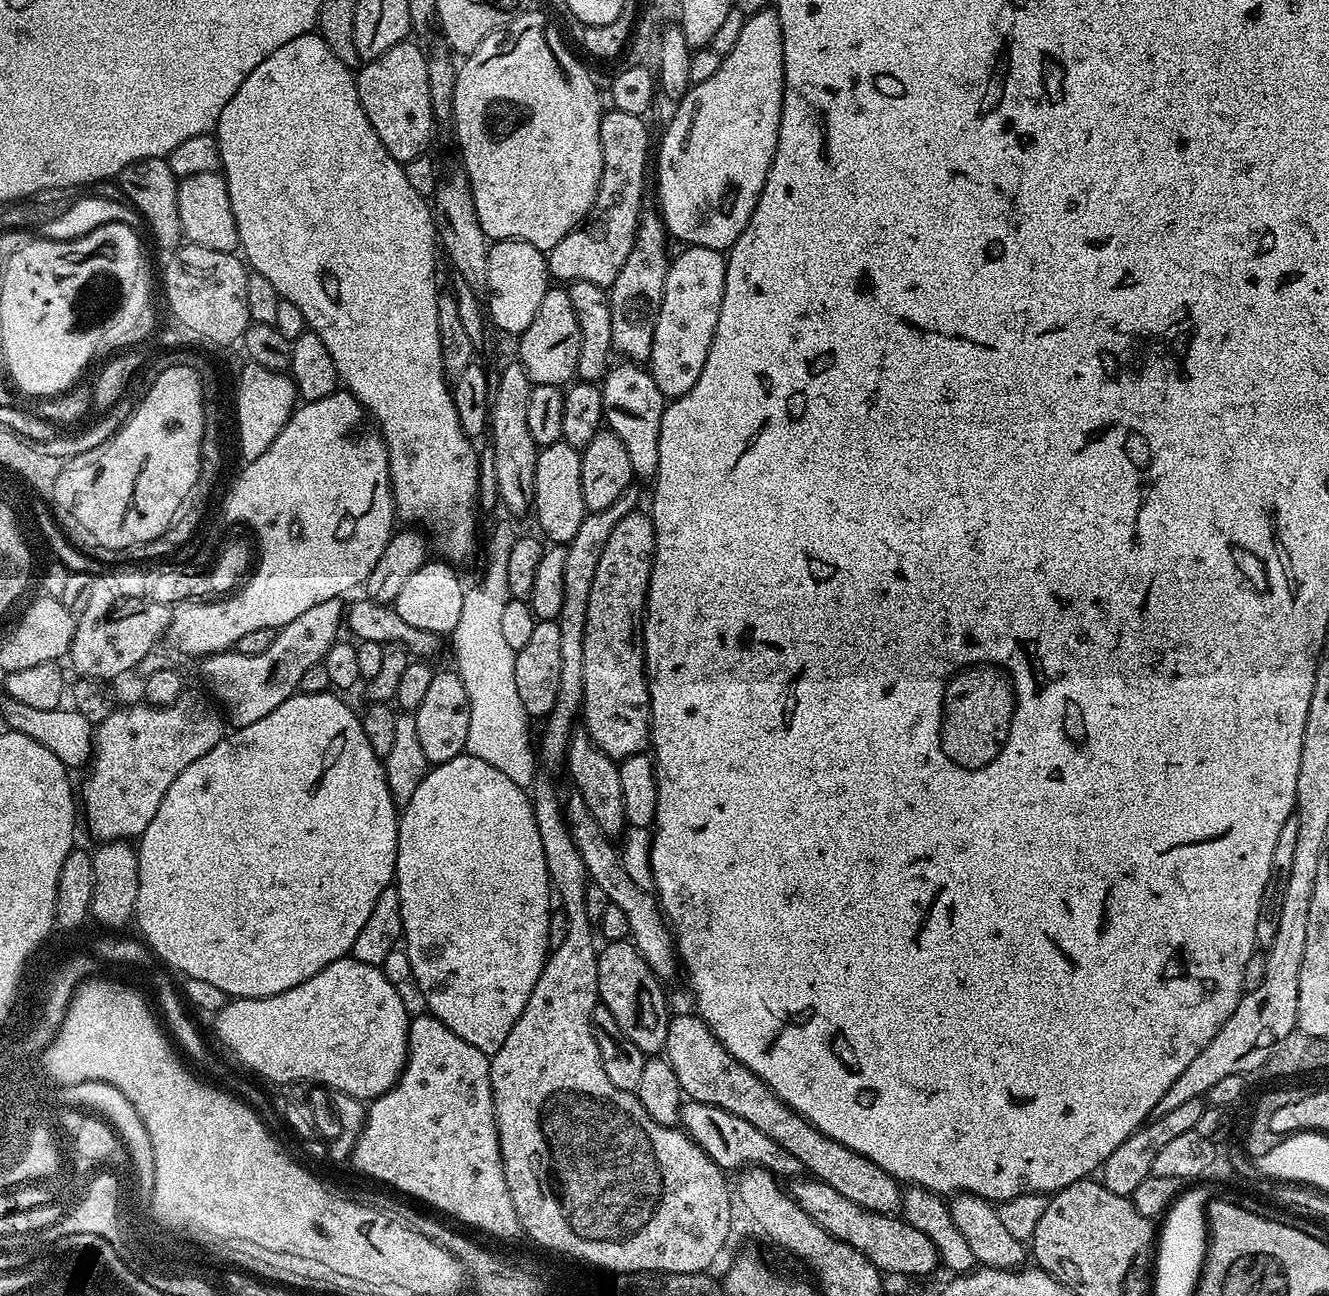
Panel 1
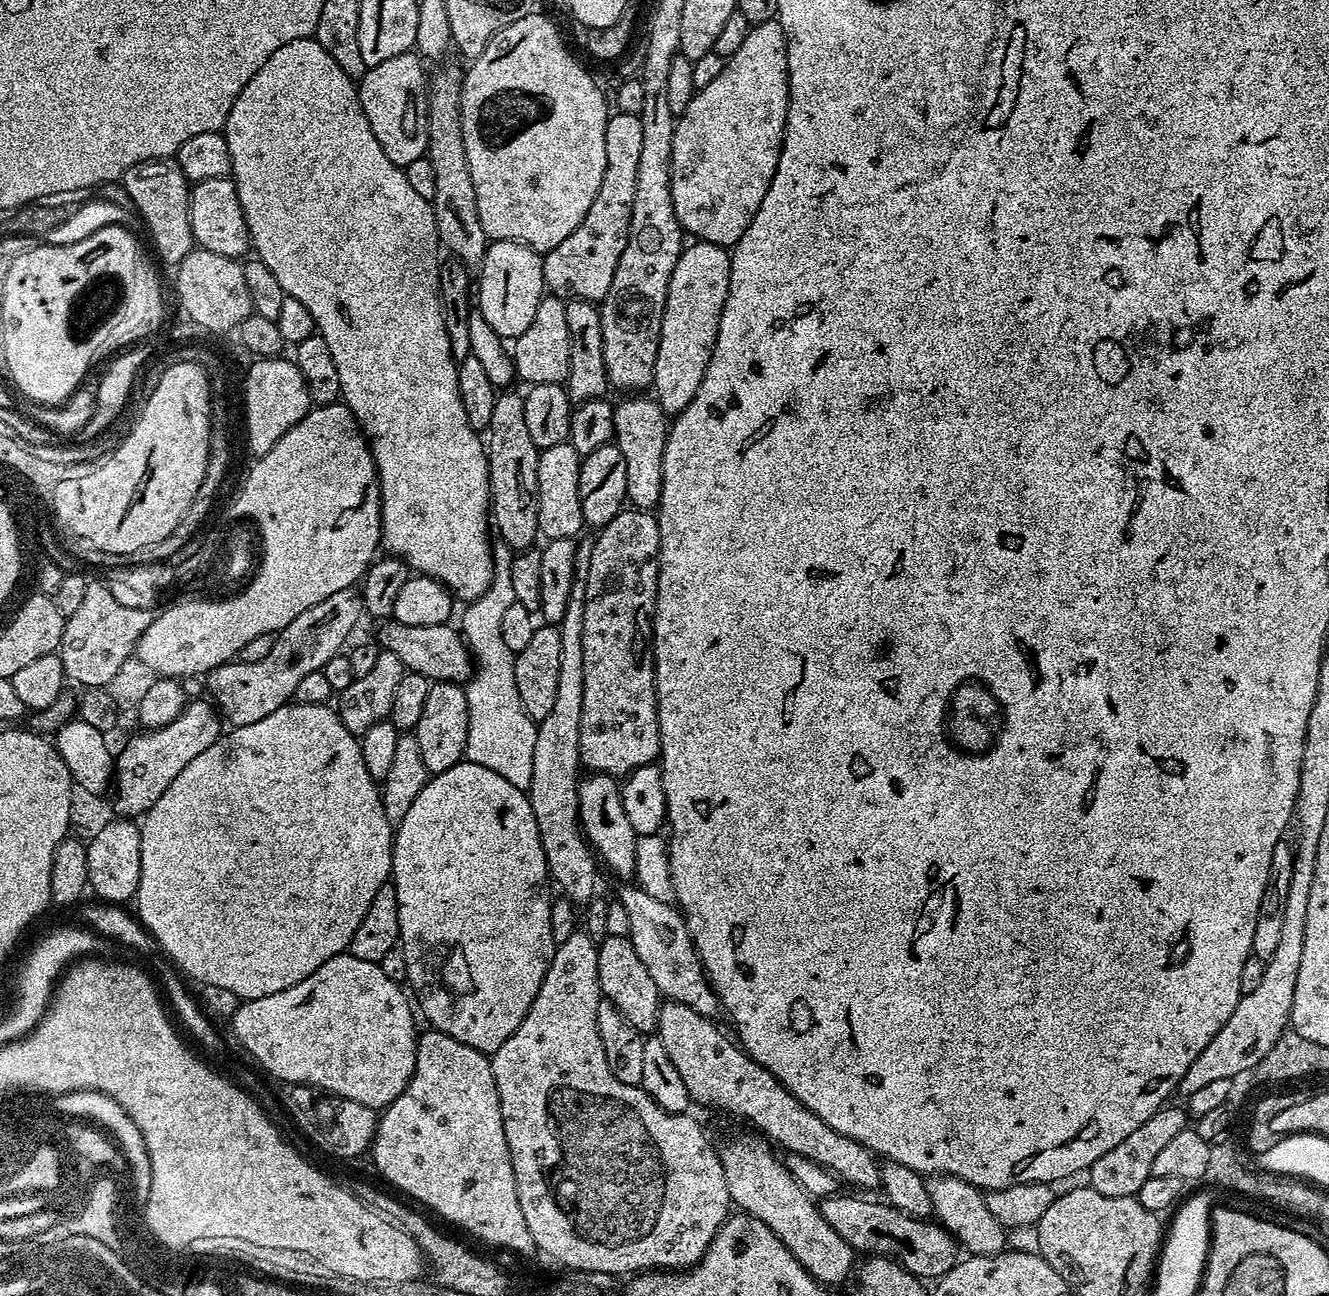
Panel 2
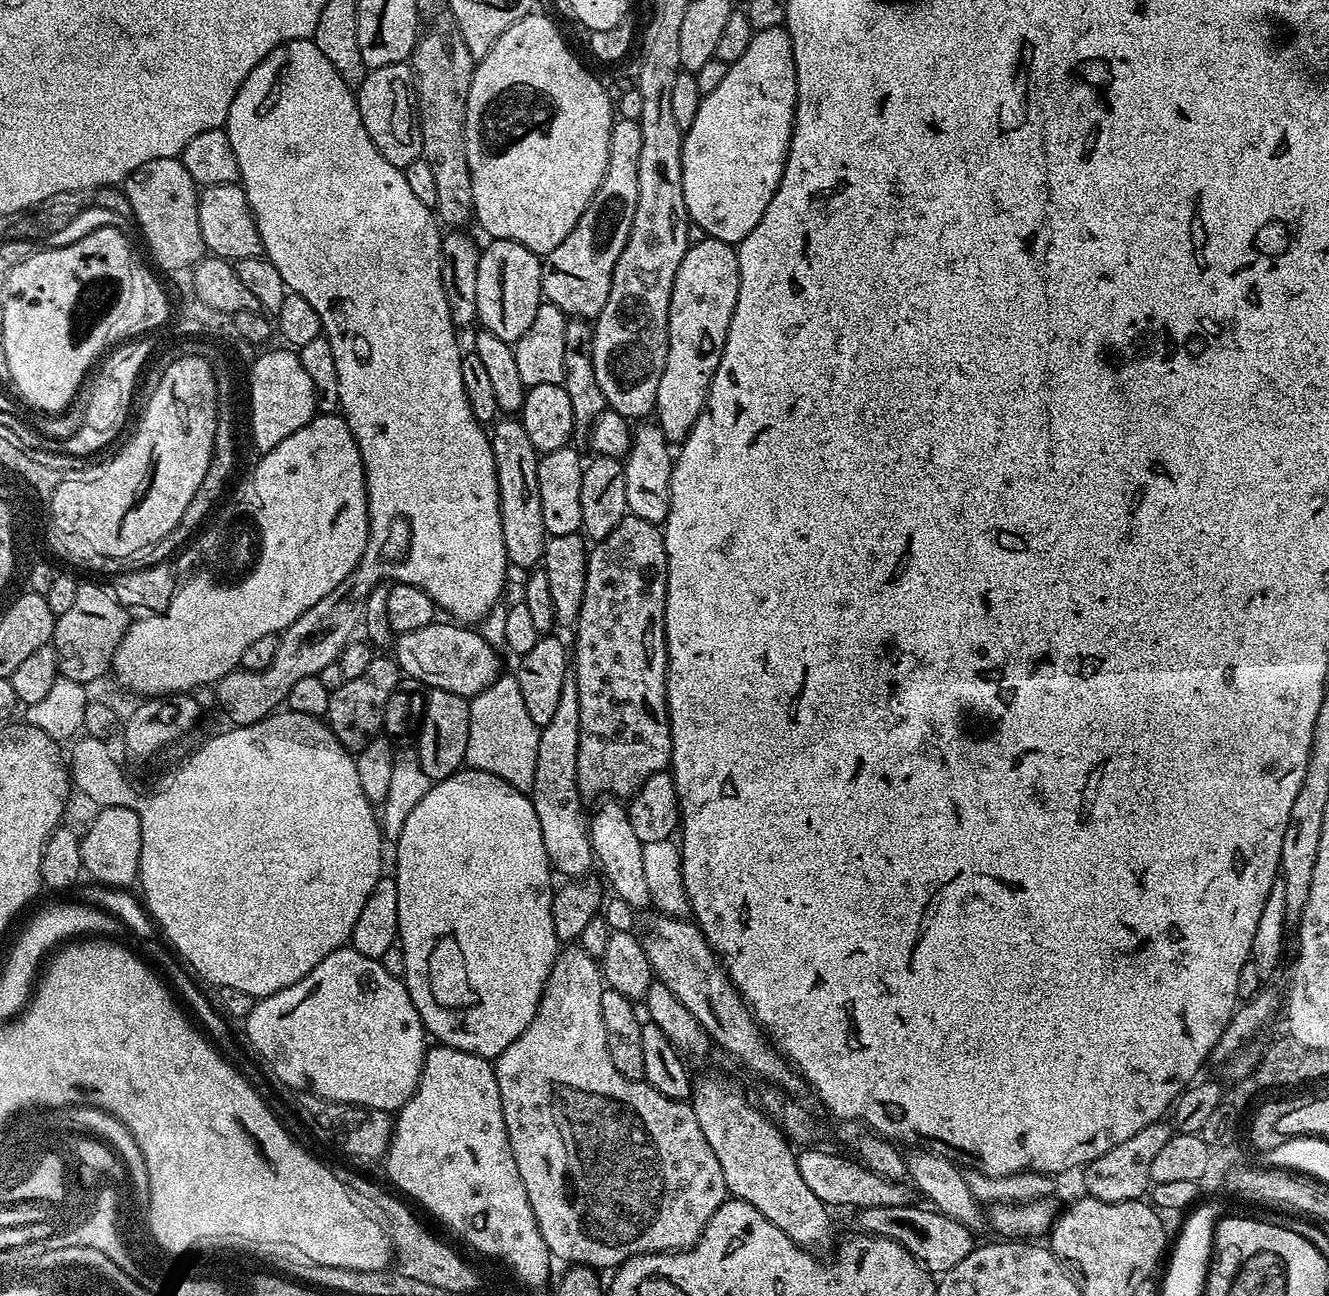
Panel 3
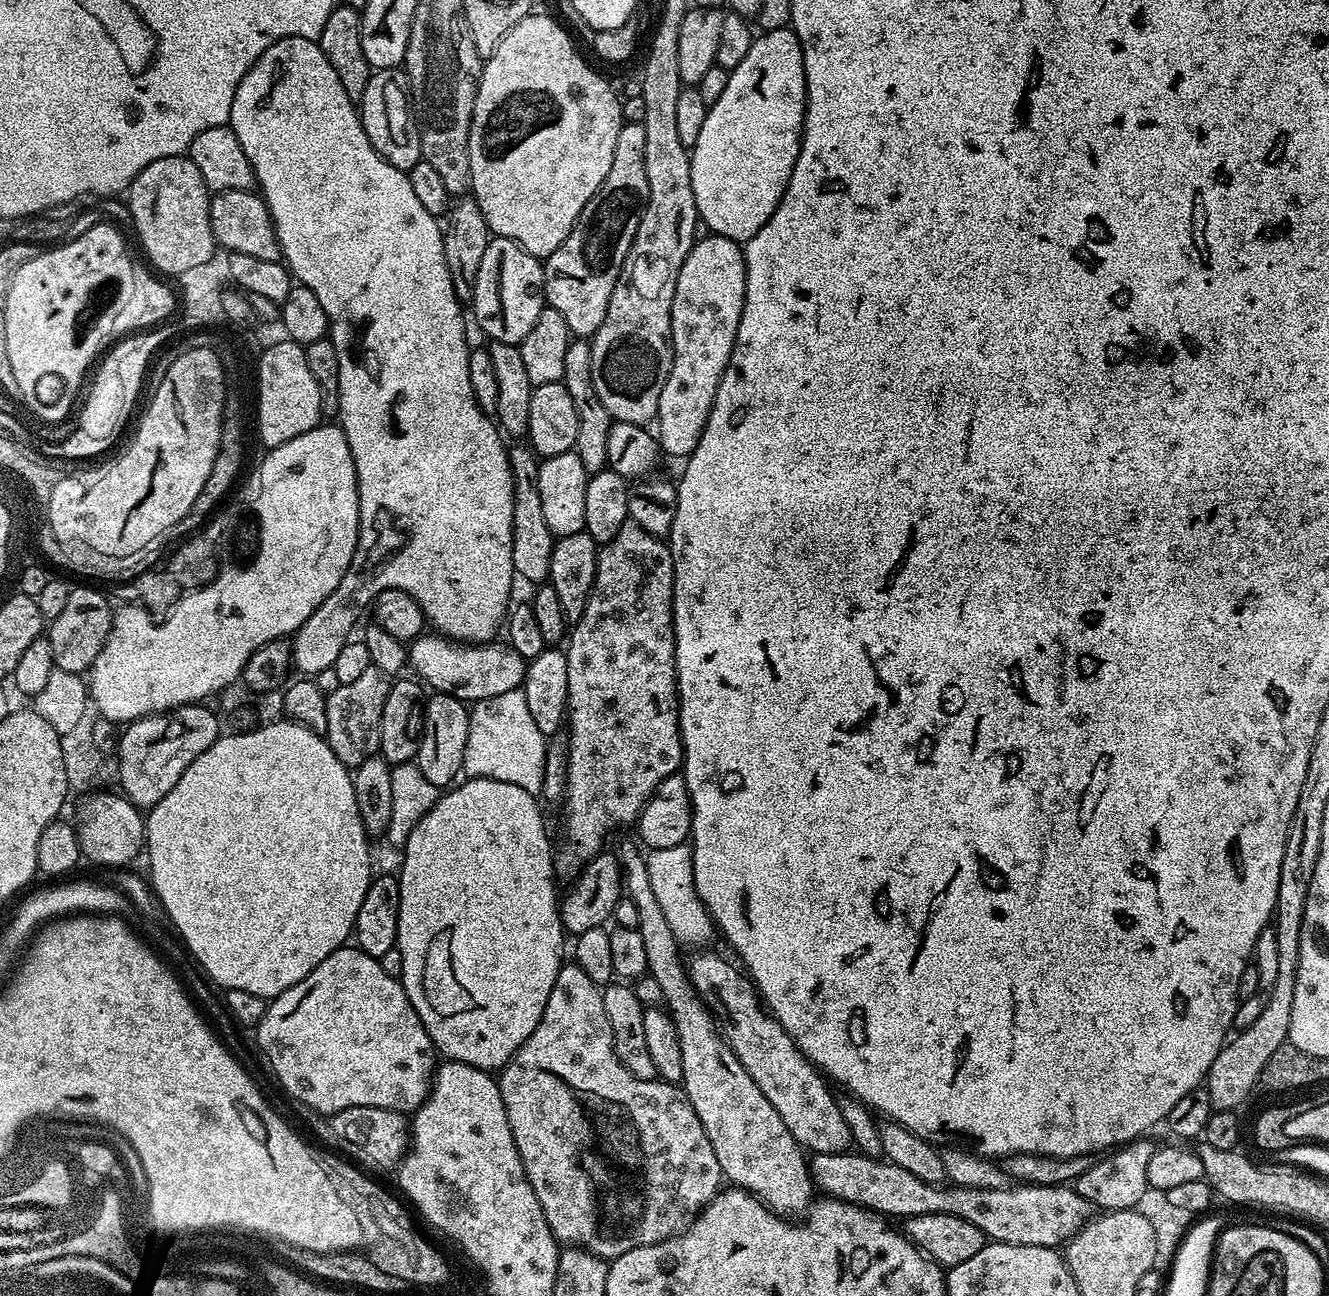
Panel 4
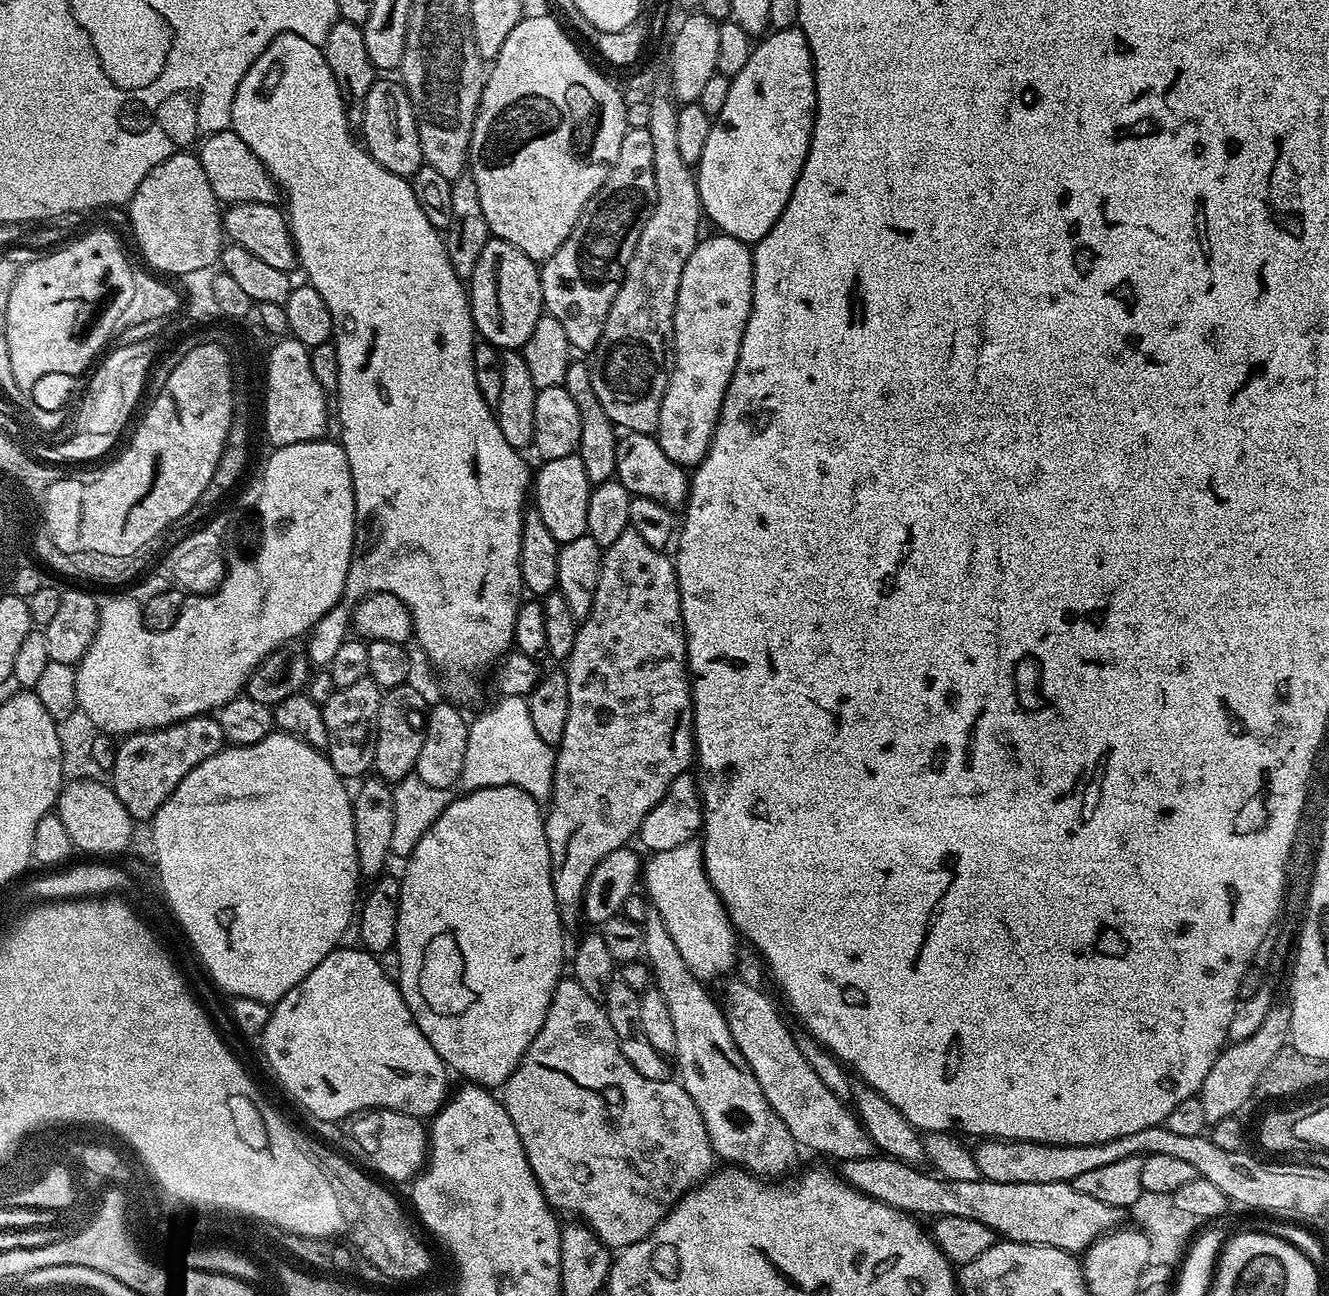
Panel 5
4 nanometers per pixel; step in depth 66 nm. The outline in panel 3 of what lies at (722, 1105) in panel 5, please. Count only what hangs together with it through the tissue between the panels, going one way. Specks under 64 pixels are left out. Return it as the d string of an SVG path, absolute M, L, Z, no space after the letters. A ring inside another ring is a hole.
M604 798L597 804L600 805L590 812L587 827L595 863L598 865L598 870L600 866L600 870L604 874L603 883L608 888L612 887L610 890L612 896L622 898L622 902L630 902L632 908L651 909L652 899L642 863L642 850L645 844L638 842L638 837L634 835L627 807L616 798ZM704 1076L692 1085L690 1103L694 1110L694 1118L698 1118L698 1126L702 1126L702 1134L706 1134L706 1142L710 1142L710 1150L714 1150L714 1158L718 1158L718 1166L722 1166L722 1178L726 1178L729 1193L735 1199L746 1202L762 1214L762 1218L770 1218L786 1238L790 1238L800 1248L820 1250L828 1244L832 1236L832 1216L830 1208L818 1200L802 1182L801 1171L796 1161L797 1153L788 1137L784 1135L779 1124L768 1115L762 1107L753 1105L744 1097L740 1088L735 1088L728 1080L711 1080Z

